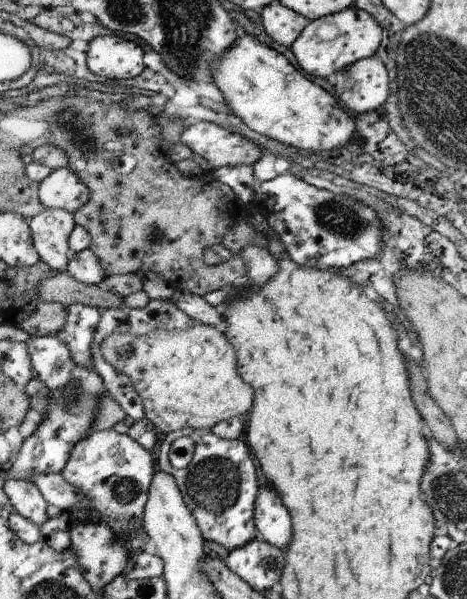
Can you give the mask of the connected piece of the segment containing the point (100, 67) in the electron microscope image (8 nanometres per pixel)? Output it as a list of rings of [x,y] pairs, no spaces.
[[[111,33],[109,35],[97,36],[87,51],[87,67],[97,75],[107,79],[131,79],[143,73],[146,68],[143,62],[143,46],[132,40],[124,39],[122,34]]]

